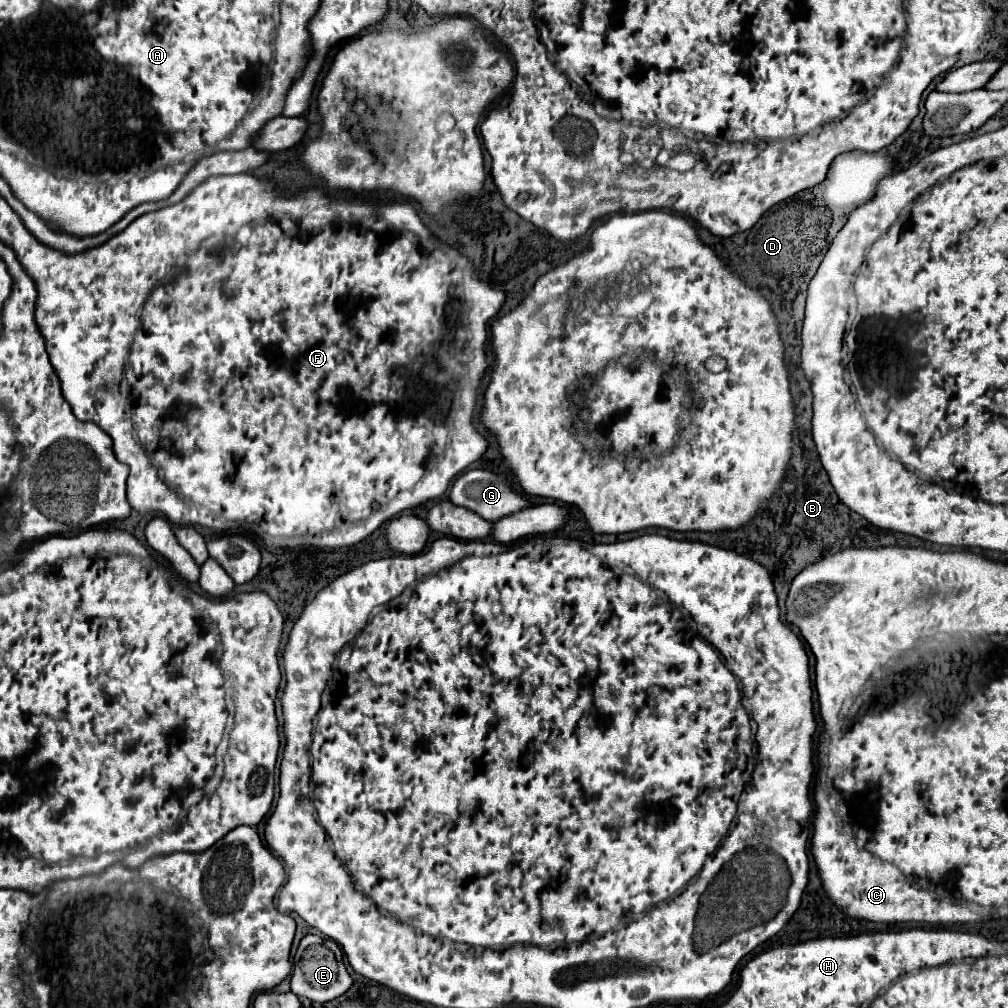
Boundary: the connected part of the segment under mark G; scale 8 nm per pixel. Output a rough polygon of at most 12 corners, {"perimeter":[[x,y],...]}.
{"perimeter":[[484,468],[462,474],[456,506],[496,522],[528,508],[506,476]]}

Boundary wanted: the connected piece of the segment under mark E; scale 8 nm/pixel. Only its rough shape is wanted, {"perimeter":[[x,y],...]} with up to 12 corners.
{"perimeter":[[308,934],[293,958],[292,992],[330,1002],[352,986],[327,939]]}

